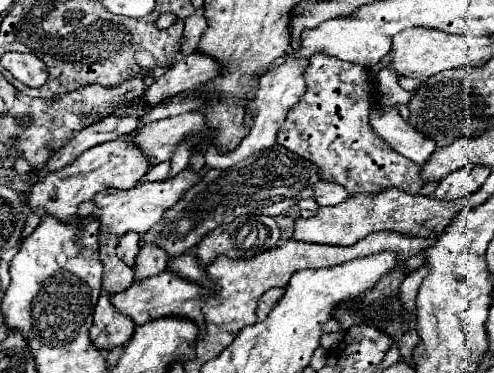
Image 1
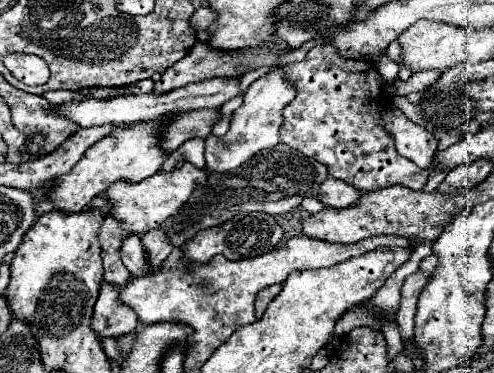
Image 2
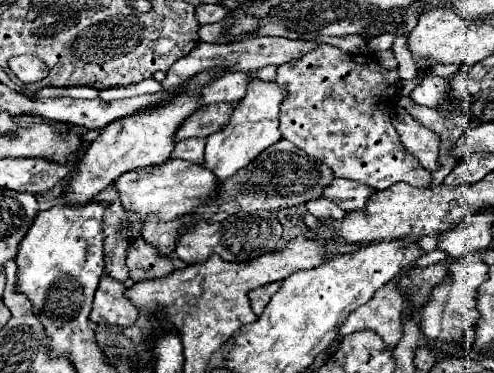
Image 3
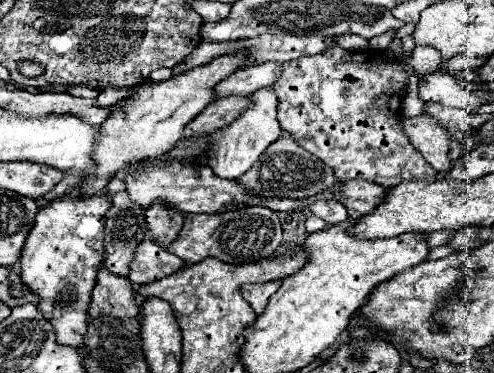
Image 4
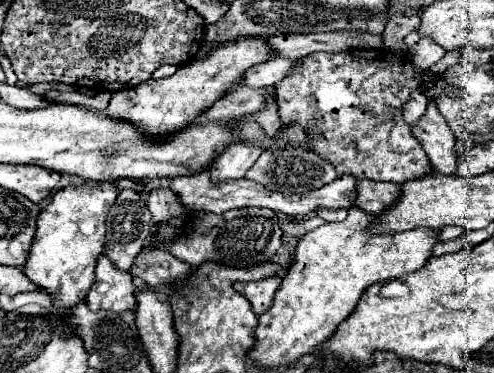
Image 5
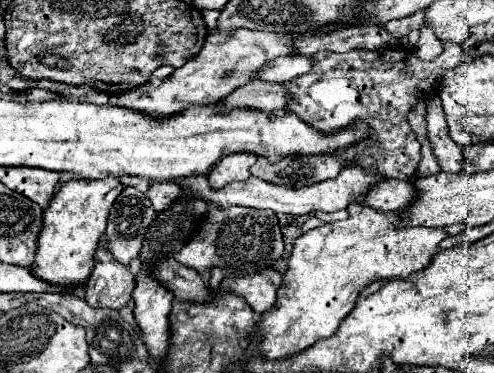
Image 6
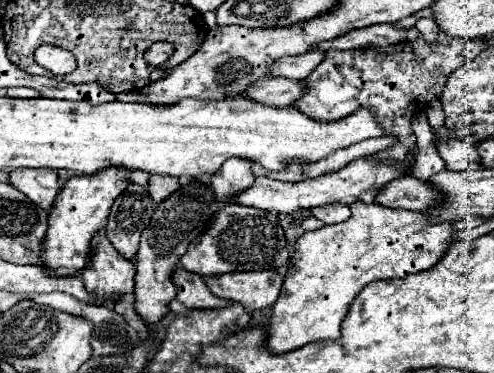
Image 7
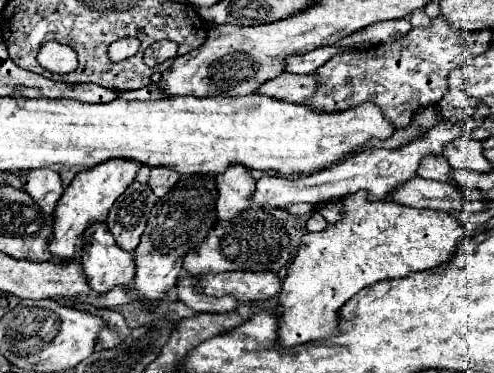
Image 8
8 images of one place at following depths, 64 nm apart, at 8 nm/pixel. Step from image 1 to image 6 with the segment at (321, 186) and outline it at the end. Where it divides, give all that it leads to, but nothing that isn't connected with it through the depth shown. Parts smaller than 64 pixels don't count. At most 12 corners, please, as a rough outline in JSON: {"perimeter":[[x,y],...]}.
{"perimeter":[[378,180],[364,204],[400,212],[414,200],[410,180]]}

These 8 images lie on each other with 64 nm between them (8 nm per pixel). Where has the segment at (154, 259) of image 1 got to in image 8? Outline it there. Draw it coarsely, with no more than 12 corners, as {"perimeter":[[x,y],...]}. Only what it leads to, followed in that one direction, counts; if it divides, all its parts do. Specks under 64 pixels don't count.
{"perimeter":[[154,168],[148,184],[162,198],[178,184],[180,176],[168,168]]}

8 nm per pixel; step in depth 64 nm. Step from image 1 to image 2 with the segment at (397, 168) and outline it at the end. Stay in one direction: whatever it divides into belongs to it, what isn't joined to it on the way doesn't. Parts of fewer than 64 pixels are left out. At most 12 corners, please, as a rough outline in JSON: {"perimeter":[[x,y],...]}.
{"perimeter":[[330,44],[284,66],[280,142],[360,192],[422,190],[380,130],[370,62]]}

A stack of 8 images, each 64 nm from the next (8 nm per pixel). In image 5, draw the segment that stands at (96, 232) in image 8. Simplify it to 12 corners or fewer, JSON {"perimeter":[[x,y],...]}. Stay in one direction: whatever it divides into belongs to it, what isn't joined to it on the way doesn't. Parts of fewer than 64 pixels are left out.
{"perimeter":[[98,258],[92,312],[136,308],[132,276]]}

